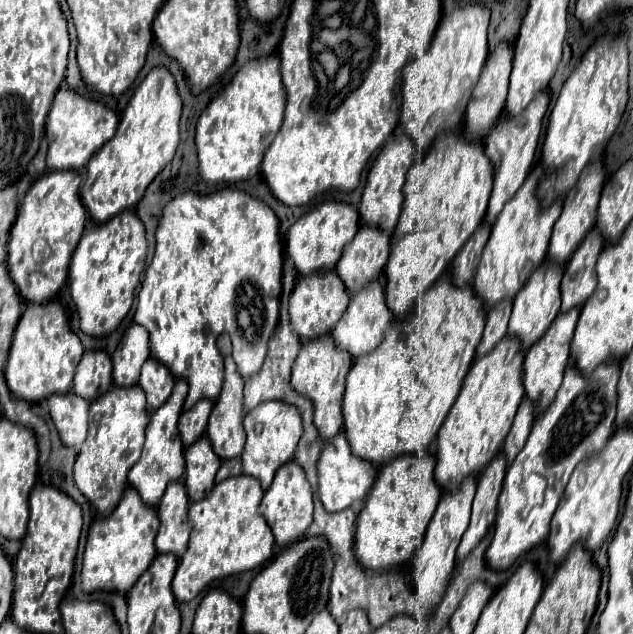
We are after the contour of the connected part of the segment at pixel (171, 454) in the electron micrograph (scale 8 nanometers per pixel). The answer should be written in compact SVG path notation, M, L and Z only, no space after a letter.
M178 379L176 385L174 385L172 395L168 397L168 401L162 407L158 407L156 411L152 411L150 423L146 427L144 451L128 473L128 483L138 491L138 495L144 499L144 503L150 505L150 507L156 507L156 503L160 501L160 495L164 493L164 489L168 485L168 481L176 481L184 473L184 465L186 465L184 463L184 445L180 441L176 423L178 423L178 417L182 413L186 393L188 393L188 381Z

